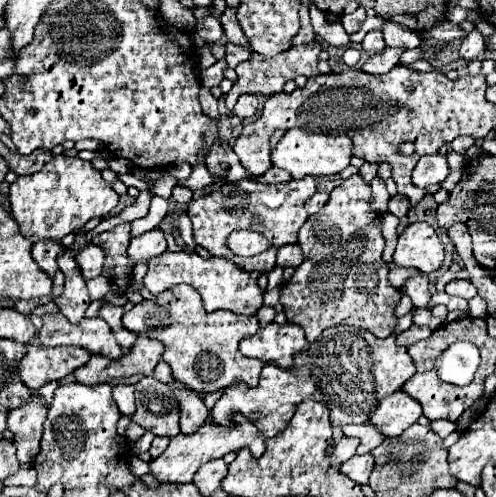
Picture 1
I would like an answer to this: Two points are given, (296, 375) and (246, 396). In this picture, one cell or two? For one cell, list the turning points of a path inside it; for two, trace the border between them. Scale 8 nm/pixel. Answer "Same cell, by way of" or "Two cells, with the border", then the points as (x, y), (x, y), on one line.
Same cell, by way of (289, 390)

